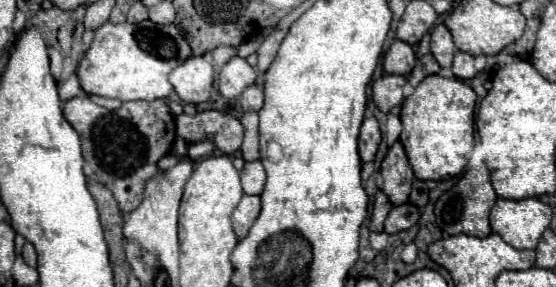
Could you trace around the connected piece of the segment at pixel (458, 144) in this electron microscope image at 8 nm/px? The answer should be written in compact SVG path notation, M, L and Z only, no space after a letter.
M428 74L402 102L400 144L408 156L414 178L442 181L460 175L475 147L476 94L456 78Z

